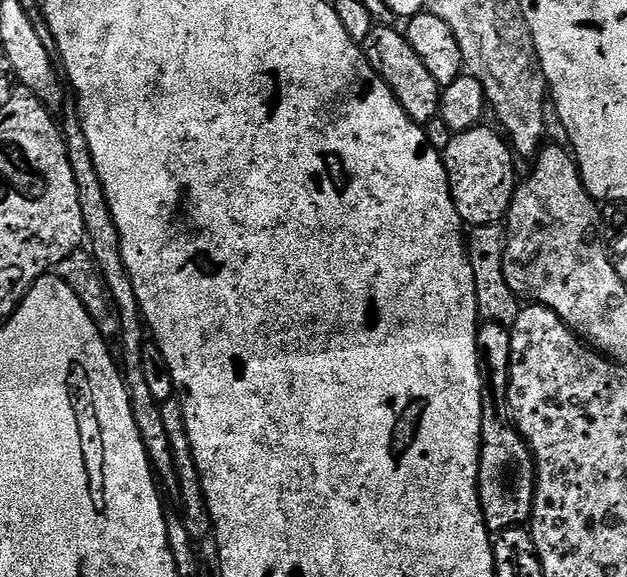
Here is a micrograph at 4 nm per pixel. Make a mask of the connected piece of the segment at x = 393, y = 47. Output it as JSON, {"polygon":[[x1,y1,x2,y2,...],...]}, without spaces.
{"polygon":[[376,24,373,30,369,30,369,38,361,45,369,66,373,66,375,73,387,83,389,90,397,98,401,110,409,114,414,124,426,126,433,122,433,118,439,116,439,103,441,102,441,85,433,74,425,67,425,62,417,58,413,46,409,46,406,35,398,32,398,27,389,24]]}

